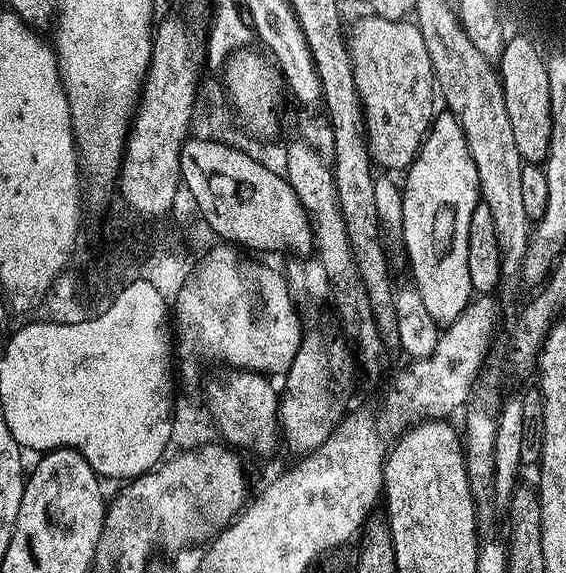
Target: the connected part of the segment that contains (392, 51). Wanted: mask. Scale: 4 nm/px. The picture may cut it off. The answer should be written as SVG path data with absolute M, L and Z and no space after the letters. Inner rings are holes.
M367 16L353 27L346 40L354 87L366 122L368 151L381 170L403 172L416 157L436 111L435 73L430 63L430 51L427 51L426 39L415 22ZM388 69L396 69L396 73L384 73Z

